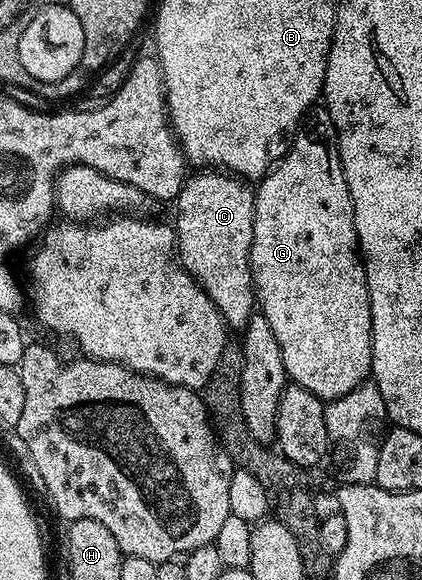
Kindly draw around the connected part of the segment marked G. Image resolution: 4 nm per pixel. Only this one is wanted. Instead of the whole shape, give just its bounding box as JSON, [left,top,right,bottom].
[251,106,371,402]

